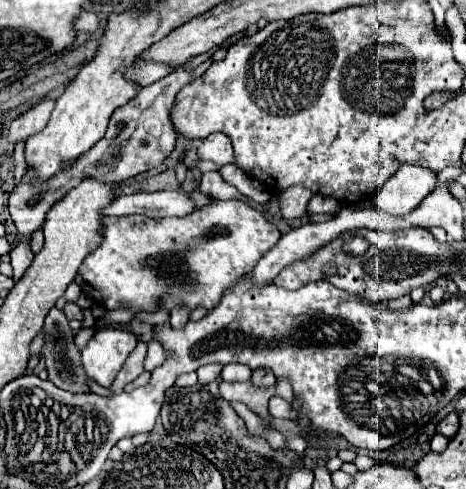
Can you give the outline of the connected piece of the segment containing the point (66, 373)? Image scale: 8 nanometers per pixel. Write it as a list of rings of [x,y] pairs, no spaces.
[[[51,309],[45,319],[47,347],[43,347],[43,357],[47,361],[49,381],[59,389],[71,393],[89,393],[85,383],[87,375],[79,363],[79,351],[73,343],[73,333],[67,325],[65,315],[59,309]]]

